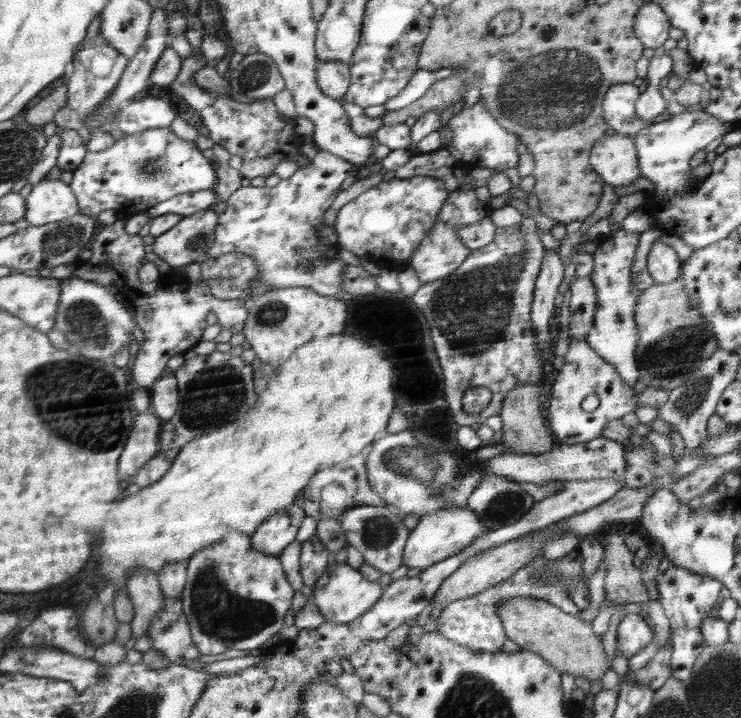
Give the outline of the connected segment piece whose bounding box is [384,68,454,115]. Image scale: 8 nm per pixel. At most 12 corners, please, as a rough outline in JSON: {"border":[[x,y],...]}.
{"border":[[454,68],[416,71],[406,90],[384,103],[384,115],[409,106]]}

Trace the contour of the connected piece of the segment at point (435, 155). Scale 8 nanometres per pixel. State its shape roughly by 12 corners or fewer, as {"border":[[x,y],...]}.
{"border":[[443,147],[414,153],[389,177],[432,176],[456,190],[454,159]]}

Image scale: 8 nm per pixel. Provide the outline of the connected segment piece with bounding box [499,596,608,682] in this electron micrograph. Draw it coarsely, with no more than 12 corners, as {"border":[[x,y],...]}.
{"border":[[547,600],[500,603],[508,639],[594,682],[608,668],[590,624]]}

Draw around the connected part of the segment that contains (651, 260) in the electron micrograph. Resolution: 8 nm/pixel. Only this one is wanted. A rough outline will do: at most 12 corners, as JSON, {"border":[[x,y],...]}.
{"border":[[658,240],[650,246],[647,269],[653,284],[680,278],[683,261]]}

